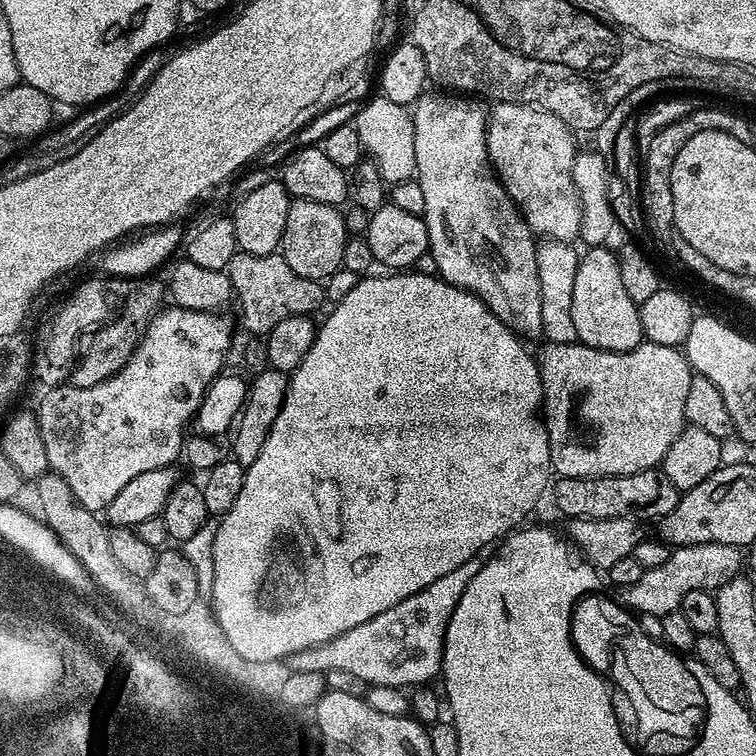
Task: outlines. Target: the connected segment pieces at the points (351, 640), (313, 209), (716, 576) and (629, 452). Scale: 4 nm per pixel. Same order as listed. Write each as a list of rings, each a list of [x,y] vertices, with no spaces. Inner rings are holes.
[[[479,559],[466,561],[458,570],[450,570],[438,582],[430,582],[428,588],[398,602],[398,606],[370,618],[370,622],[362,622],[362,626],[354,626],[317,648],[297,652],[291,657],[291,667],[297,672],[345,672],[368,686],[381,684],[404,690],[407,684],[427,685],[428,679],[441,671],[448,623],[480,566]]]
[[[292,200],[290,210],[286,214],[286,230],[280,239],[278,252],[292,269],[302,274],[302,278],[324,282],[327,281],[327,276],[341,271],[350,233],[344,225],[344,216],[340,211],[335,204]]]
[[[686,544],[673,547],[670,558],[662,562],[662,566],[645,570],[634,586],[623,589],[623,603],[641,617],[659,618],[675,612],[690,590],[715,590],[737,575],[741,571],[740,556],[741,549],[729,544]]]
[[[641,342],[637,348],[631,348],[629,352],[607,352],[601,348],[591,348],[588,344],[554,344],[545,343],[545,348],[538,352],[540,365],[540,381],[544,387],[544,403],[542,415],[544,417],[544,429],[548,431],[550,442],[550,462],[552,471],[557,477],[566,478],[590,478],[591,476],[621,476],[622,474],[634,474],[647,468],[663,465],[666,452],[682,434],[686,427],[684,415],[686,414],[686,394],[690,394],[690,382],[694,375],[694,369],[688,362],[680,348],[670,346],[658,346]]]

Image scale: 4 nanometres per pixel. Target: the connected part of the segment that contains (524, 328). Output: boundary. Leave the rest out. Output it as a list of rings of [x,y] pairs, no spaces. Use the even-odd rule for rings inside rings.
[[[425,94],[416,101],[412,112],[414,122],[414,154],[416,155],[416,176],[422,186],[422,194],[426,197],[426,210],[424,211],[424,221],[428,227],[428,247],[430,249],[430,260],[436,263],[435,271],[441,280],[448,284],[453,284],[459,288],[466,289],[467,292],[475,292],[476,297],[482,300],[499,320],[507,322],[512,331],[529,341],[541,339],[544,336],[544,323],[542,322],[542,286],[538,282],[538,262],[536,261],[537,237],[524,220],[524,215],[517,208],[515,202],[510,198],[510,194],[500,183],[499,176],[496,175],[492,162],[488,158],[488,116],[483,112],[477,101],[472,98],[465,98],[460,94],[444,94],[448,96],[431,96]]]

